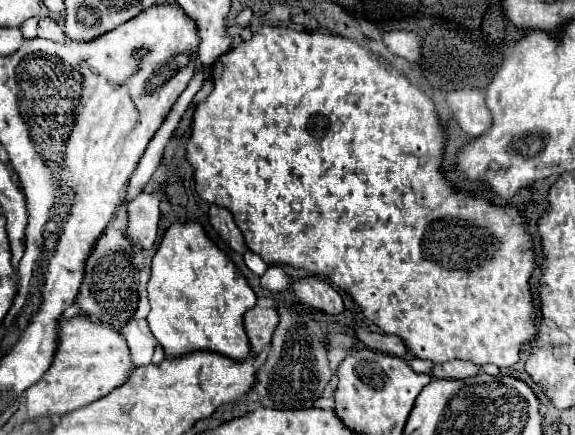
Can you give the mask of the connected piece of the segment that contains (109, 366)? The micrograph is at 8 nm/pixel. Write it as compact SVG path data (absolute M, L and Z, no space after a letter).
M85 314L61 320L59 348L53 358L53 364L45 372L45 376L25 392L29 416L63 416L67 412L83 408L127 382L131 370L133 362L129 346L115 328Z

